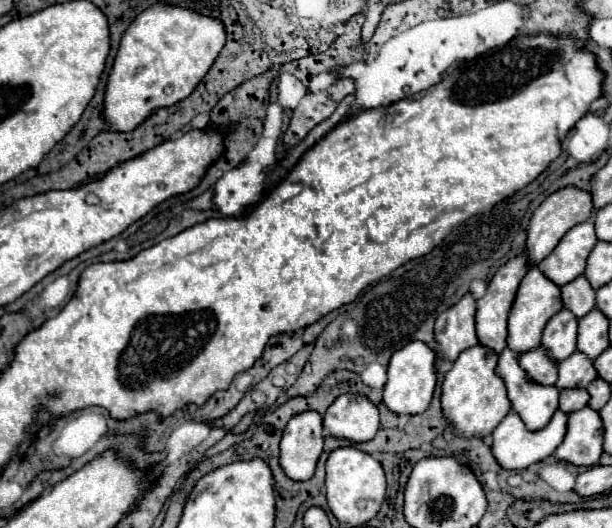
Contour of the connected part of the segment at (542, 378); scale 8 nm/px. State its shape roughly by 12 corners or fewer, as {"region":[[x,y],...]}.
{"region":[[543,347],[519,357],[529,381],[555,385],[557,363]]}

